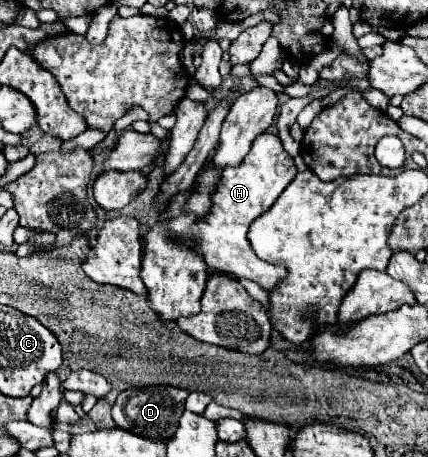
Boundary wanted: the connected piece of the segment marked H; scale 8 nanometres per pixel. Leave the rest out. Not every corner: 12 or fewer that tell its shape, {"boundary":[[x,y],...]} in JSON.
{"boundary":[[261,134],[225,168],[213,208],[163,218],[209,268],[269,292],[287,268],[259,260],[247,232],[297,174],[279,136]]}

